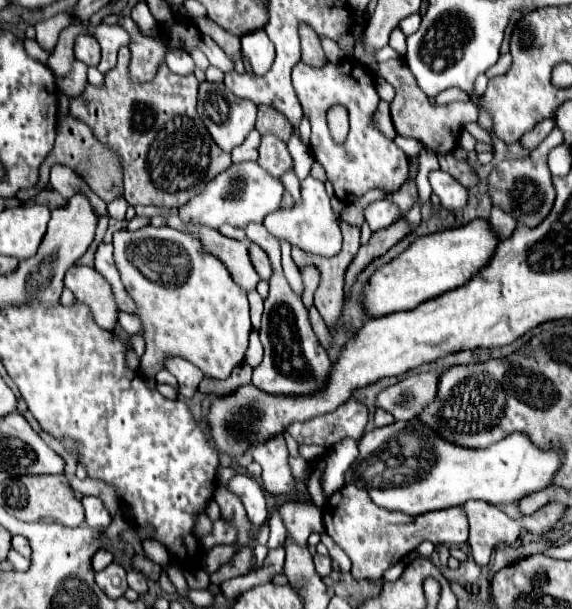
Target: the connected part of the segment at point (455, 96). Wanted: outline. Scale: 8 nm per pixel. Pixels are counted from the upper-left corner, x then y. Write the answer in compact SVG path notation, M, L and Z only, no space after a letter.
M451 87L451 89L441 91L435 99L437 99L437 103L439 103L439 105L445 105L445 103L451 103L451 101L465 101L465 99L469 99L469 97L467 97L459 87L457 87L457 89L453 89L453 87Z

